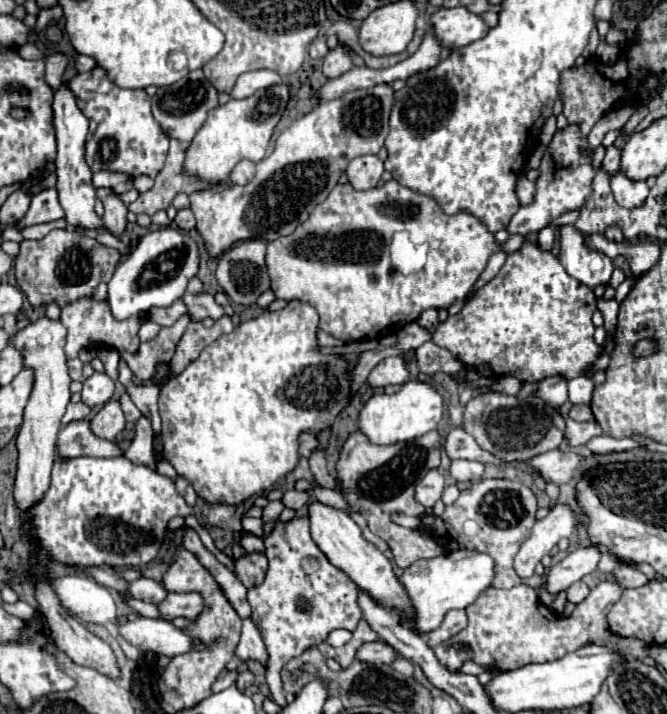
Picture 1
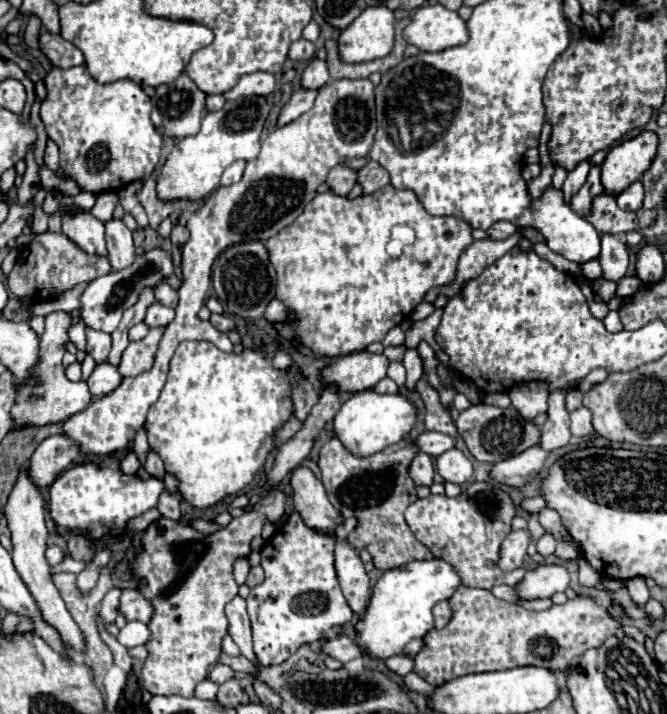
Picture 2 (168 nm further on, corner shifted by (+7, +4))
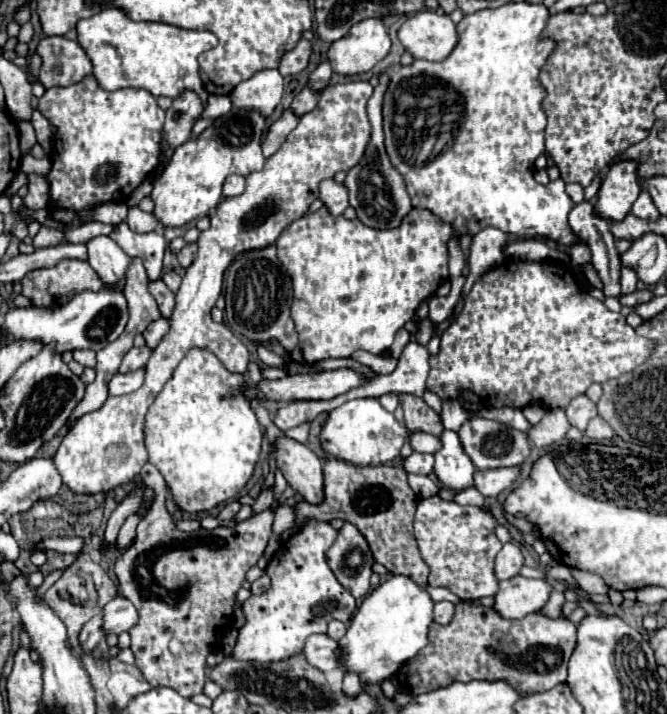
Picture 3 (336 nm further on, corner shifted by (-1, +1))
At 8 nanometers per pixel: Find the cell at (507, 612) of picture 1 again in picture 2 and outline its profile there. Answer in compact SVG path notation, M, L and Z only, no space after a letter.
M459 586L449 598L449 608L449 624L441 630L429 630L423 636L423 648L413 658L413 672L433 686L473 672L509 670L519 666L565 672L565 668L575 664L585 650L599 648L609 636L625 636L621 632L621 624L587 596L577 596L561 606L533 612L523 606L497 600L489 590Z

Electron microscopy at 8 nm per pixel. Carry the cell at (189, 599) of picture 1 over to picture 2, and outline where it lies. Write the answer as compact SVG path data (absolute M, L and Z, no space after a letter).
M125 588L121 590L121 598L119 598L119 614L123 614L129 622L139 620L147 624L153 616L153 608L151 602L139 590Z

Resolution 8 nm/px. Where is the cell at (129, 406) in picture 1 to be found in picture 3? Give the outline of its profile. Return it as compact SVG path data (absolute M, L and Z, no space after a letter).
M151 461L143 465L141 481L155 491L155 501L147 517L137 525L135 543L127 547L115 563L119 593L127 597L139 611L139 623L129 631L131 649L135 653L137 667L151 687L171 687L183 697L193 697L205 687L207 655L215 651L215 645L233 624L233 605L237 591L245 581L245 573L257 565L257 559L267 547L273 531L275 511L265 509L261 513L255 513L251 519L239 521L235 527L217 527L213 531L201 529L185 533L177 529L171 513L165 507L167 483Z

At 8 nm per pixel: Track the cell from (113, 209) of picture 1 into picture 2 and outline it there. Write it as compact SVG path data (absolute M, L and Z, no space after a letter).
M113 218L105 222L105 238L113 272L129 268L135 262L135 246L131 230L121 220Z

